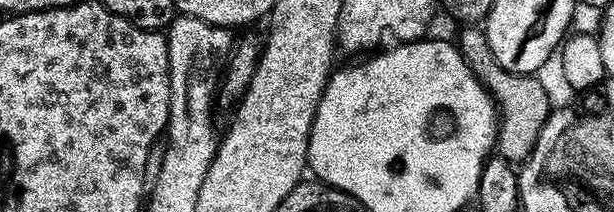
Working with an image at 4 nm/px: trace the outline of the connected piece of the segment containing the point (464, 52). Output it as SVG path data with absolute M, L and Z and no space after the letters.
M465 25L460 30L461 36L455 39L455 46L460 51L463 61L471 69L471 73L493 96L497 108L499 122L496 150L508 163L520 165L535 149L535 141L550 117L551 110L547 93L543 91L543 86L540 85L536 75L520 75L503 69L503 65L499 65L499 61L495 61L485 32L480 26Z

